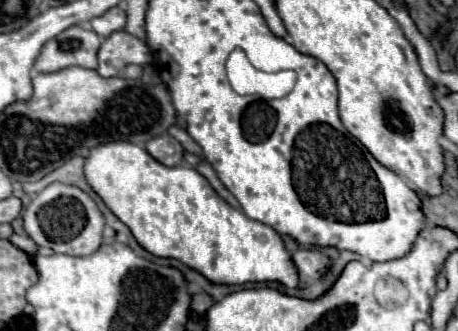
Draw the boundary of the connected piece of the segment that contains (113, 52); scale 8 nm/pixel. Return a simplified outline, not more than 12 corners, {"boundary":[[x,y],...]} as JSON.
{"boundary":[[119,30],[103,40],[97,72],[117,76],[123,66],[145,66],[145,40]]}

